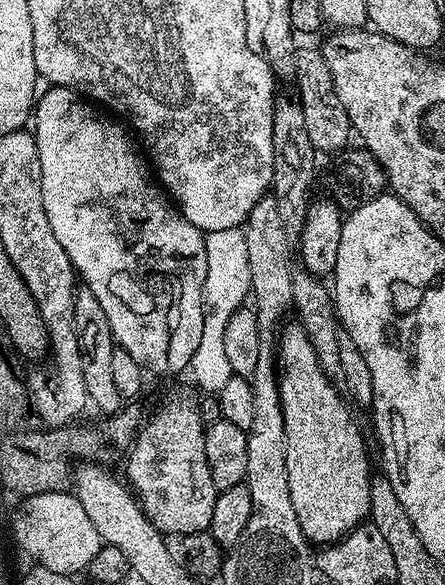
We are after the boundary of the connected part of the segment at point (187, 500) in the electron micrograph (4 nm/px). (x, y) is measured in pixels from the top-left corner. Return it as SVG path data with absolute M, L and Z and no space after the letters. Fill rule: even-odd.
M152 412L144 420L139 436L132 443L126 457L126 484L135 494L135 500L139 502L153 527L157 527L164 535L176 533L183 539L190 538L192 533L205 533L210 530L217 490L213 475L209 475L209 459L205 459L205 432L200 437L169 437L169 429L163 429L163 419L157 419L157 415Z

